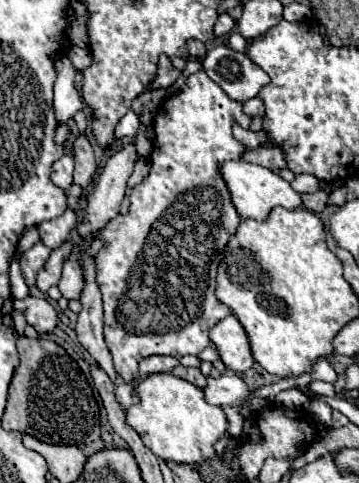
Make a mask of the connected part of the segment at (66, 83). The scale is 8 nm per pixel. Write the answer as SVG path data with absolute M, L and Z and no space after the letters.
M61 55L55 61L57 69L57 81L55 81L55 115L57 121L69 121L79 109L85 107L77 87L75 87L75 75L77 69L71 65L69 57Z

